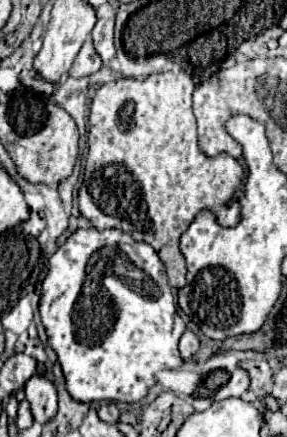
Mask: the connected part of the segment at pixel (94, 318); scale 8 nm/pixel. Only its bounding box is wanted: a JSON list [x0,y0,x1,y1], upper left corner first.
[40,230,186,402]

